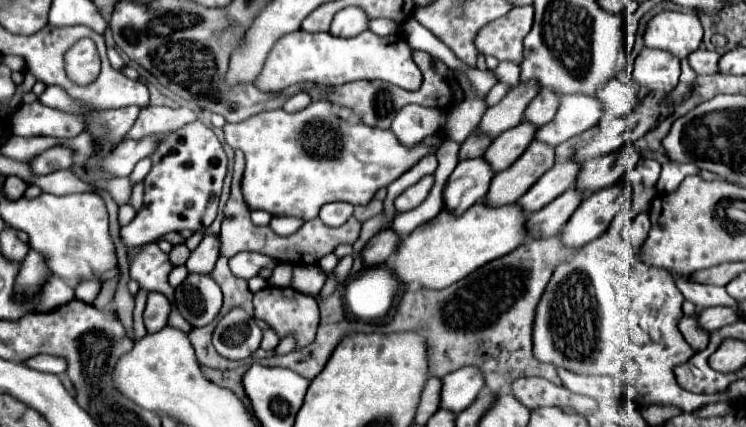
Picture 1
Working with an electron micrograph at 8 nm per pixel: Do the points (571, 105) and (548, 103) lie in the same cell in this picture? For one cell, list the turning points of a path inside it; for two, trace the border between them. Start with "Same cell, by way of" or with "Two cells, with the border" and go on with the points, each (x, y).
Two cells, with the border (538, 127), (545, 126), (548, 122), (551, 122), (554, 119), (554, 116), (556, 115), (556, 112), (559, 108), (559, 103), (561, 102), (561, 95)

